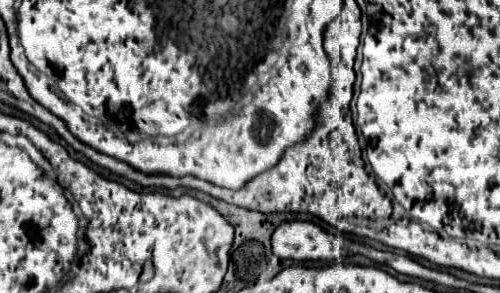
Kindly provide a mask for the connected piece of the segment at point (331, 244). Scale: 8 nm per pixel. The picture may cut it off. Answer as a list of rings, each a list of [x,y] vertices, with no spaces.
[[[283,222],[271,236],[271,250],[281,260],[337,262],[341,240],[313,222]]]

